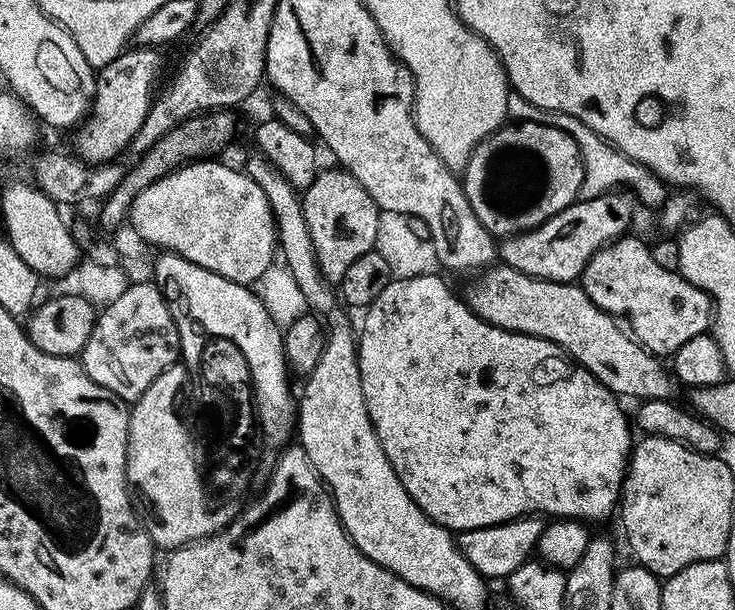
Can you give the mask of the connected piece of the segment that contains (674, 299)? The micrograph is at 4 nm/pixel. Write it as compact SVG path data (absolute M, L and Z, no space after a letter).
M625 234L611 244L605 244L600 251L594 253L590 262L585 266L584 273L580 276L579 283L584 293L604 312L619 318L621 321L628 320L627 327L631 335L640 341L643 348L647 348L653 356L670 358L690 338L698 338L709 331L714 319L714 301L700 288L695 288L685 276L679 272L662 270L658 262L654 262L651 247L643 244L633 234Z

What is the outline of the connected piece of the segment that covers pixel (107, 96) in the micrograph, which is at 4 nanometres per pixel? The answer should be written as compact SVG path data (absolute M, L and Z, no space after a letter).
M132 46L121 52L117 60L111 60L105 68L96 72L96 93L91 109L83 123L75 129L76 137L72 140L76 147L75 155L80 160L91 165L107 164L115 161L123 148L131 145L151 109L157 91L156 83L164 68L160 55L154 48Z

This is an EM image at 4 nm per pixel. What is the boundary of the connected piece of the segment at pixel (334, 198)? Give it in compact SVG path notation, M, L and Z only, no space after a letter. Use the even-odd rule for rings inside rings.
M339 167L329 172L317 171L314 182L302 192L302 210L310 238L314 242L314 254L320 272L329 284L339 285L346 278L346 270L362 254L371 252L377 237L380 207L358 181Z

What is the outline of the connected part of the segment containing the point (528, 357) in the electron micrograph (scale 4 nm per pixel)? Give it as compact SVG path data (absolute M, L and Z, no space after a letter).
M435 274L391 280L386 290L382 290L382 294L378 294L378 298L363 313L364 329L359 329L358 332L360 381L362 394L368 401L368 416L382 442L382 450L386 450L386 458L390 458L390 466L394 466L410 498L435 524L441 524L453 534L505 524L508 520L533 514L544 518L571 518L593 522L599 516L606 515L611 508L613 511L622 495L622 485L634 447L634 428L629 417L628 420L624 417L624 412L620 409L621 401L616 393L602 386L602 382L595 380L585 368L565 358L556 344L537 336L508 332L505 328L495 328L493 324L486 323L461 297L459 300L448 289L446 281L439 278Z

